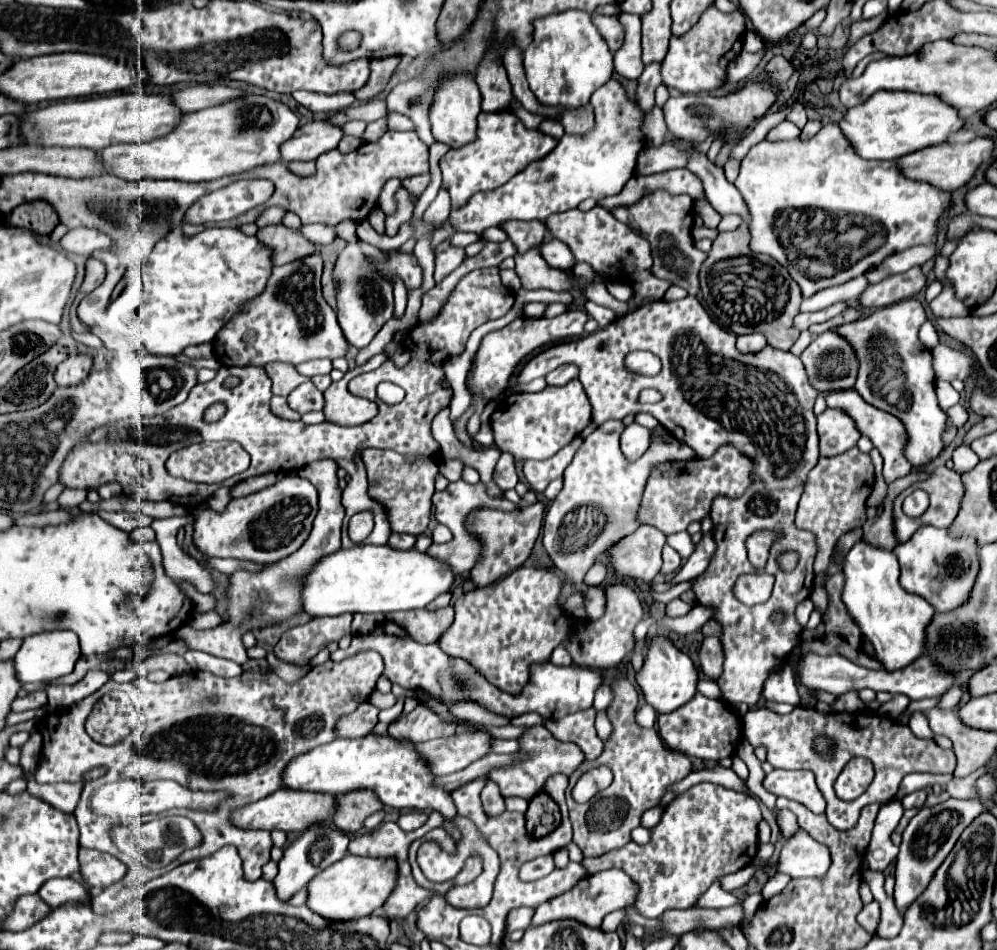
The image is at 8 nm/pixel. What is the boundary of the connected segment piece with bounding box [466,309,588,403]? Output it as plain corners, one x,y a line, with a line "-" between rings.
566,311
554,319
528,319
528,317
520,317
516,321
512,321
510,325
506,325
500,331
488,333
482,343
480,349
476,353
476,361
472,367
470,377
466,379
466,389
470,393
480,393
484,397
484,403
488,403
490,399
496,399
502,391
512,387
512,377
516,375
520,363
524,363
528,357
536,355
538,351
568,341
572,337
580,337
584,333
584,325
588,321
588,315
584,311

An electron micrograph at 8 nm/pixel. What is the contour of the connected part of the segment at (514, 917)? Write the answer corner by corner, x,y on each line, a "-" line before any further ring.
516,909
516,911
510,911
508,913
508,923
506,923
506,929
508,933
516,931
516,929
526,929
532,921
532,915
534,915
534,909

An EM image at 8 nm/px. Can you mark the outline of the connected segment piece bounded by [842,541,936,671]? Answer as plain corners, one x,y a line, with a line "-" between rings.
858,541
844,557
844,575
846,585
842,599
864,637
872,641
876,659
882,663
882,667
886,671
896,671
922,657
926,653
926,627
936,611
922,597
902,589
898,581
900,569
896,555

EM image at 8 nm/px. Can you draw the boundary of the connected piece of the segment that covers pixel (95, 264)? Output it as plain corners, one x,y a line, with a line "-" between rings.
90,257
88,263
86,263
86,279
84,279
80,291
82,291
82,293
94,291
94,289
104,281
104,273
106,273
104,263
102,263
100,259
96,259
96,257

